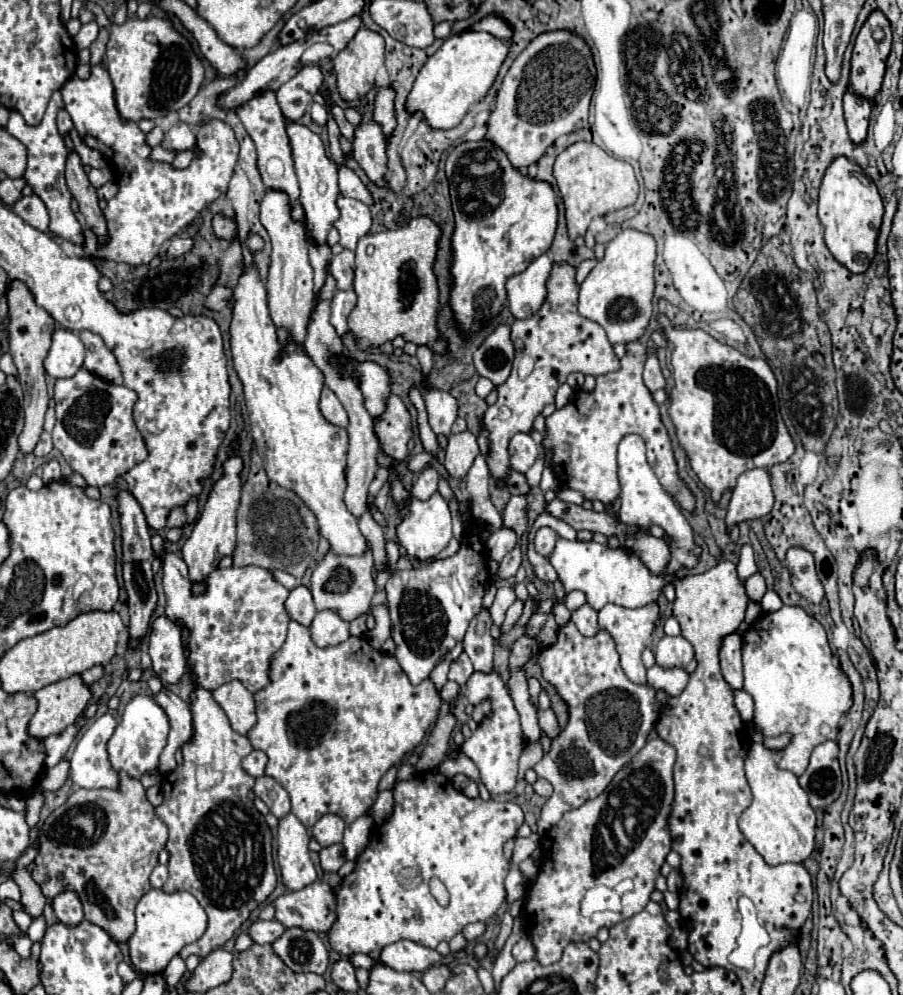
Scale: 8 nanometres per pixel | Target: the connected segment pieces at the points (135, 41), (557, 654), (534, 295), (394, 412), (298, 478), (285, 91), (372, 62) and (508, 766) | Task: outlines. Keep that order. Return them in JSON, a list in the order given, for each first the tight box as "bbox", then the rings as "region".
[{"bbox":[85,1,204,122],"region":[[[88,1],[85,6],[95,14],[99,27],[108,27],[110,32],[106,68],[114,84],[116,108],[122,120],[138,122],[142,118],[154,120],[166,116],[174,110],[174,96],[176,110],[180,110],[198,94],[204,80],[204,66],[190,42],[182,38],[182,34],[178,34],[168,20],[148,16],[146,20],[132,18],[116,25],[105,20],[103,9],[96,3]]]},{"bbox":[534,622,662,834],"region":[[[574,622],[558,628],[554,644],[538,654],[542,678],[554,686],[568,706],[568,722],[552,740],[550,750],[534,766],[538,778],[552,784],[554,794],[542,806],[538,834],[546,834],[564,812],[582,806],[586,800],[600,796],[612,782],[614,774],[626,766],[648,740],[654,722],[660,716],[662,702],[648,684],[634,684],[624,674],[612,636],[598,630],[596,636],[582,636]]]},{"bbox":[506,254,552,318],"region":[[[542,254],[524,272],[514,274],[506,282],[508,308],[514,318],[530,318],[542,306],[546,298],[546,278],[550,274],[552,260]]]},{"bbox":[374,394,414,460],"region":[[[396,394],[386,398],[386,410],[376,418],[374,432],[384,454],[396,460],[404,460],[408,456],[408,440],[414,434],[412,420],[404,402]]]},{"bbox":[230,266,364,554],"region":[[[254,266],[246,268],[240,276],[238,286],[234,288],[234,312],[230,324],[230,344],[234,368],[244,384],[244,398],[248,408],[248,418],[252,422],[252,436],[256,446],[266,456],[266,472],[270,480],[276,484],[294,490],[306,506],[314,512],[318,520],[320,534],[330,542],[332,552],[336,554],[362,554],[364,536],[358,530],[358,518],[352,516],[344,506],[344,490],[346,490],[346,452],[348,452],[348,434],[344,428],[332,426],[324,420],[318,410],[320,390],[324,386],[322,372],[314,366],[314,362],[300,350],[288,350],[286,356],[278,358],[280,346],[276,342],[276,328],[268,314],[266,304],[266,288],[260,282],[258,270]]]},{"bbox":[276,66,324,120],"region":[[[304,66],[294,78],[282,84],[276,96],[278,96],[278,104],[284,116],[292,120],[302,118],[314,94],[320,92],[322,84],[324,84],[324,76],[318,66]]]},{"bbox":[334,28,384,100],"region":[[[360,28],[350,44],[334,58],[338,92],[342,100],[358,100],[366,96],[378,68],[384,64],[384,38],[368,28]]]},{"bbox":[460,672,524,796],"region":[[[474,672],[470,676],[470,680],[468,680],[468,684],[466,684],[466,696],[468,696],[470,704],[474,704],[474,706],[480,700],[490,698],[494,714],[480,722],[478,730],[472,732],[472,736],[460,746],[460,750],[476,764],[476,768],[480,770],[482,784],[488,788],[488,792],[492,796],[508,794],[516,786],[516,780],[518,780],[518,758],[520,758],[522,748],[524,748],[520,720],[518,720],[518,712],[514,708],[514,702],[512,702],[510,694],[506,692],[506,688],[504,688],[504,684],[502,684],[502,680],[500,680],[500,676],[496,672],[492,672],[492,674]]]}]

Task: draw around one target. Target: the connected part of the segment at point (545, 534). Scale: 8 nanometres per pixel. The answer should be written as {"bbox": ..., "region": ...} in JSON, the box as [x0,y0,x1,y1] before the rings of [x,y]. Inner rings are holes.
{"bbox":[534,528,558,556],"region":[[[540,528],[534,536],[534,548],[540,556],[550,556],[554,552],[558,534],[552,528]]]}

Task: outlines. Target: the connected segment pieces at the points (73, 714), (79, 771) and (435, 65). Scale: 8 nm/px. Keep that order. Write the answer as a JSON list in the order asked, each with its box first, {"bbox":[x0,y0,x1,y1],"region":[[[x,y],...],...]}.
[{"bbox":[28,674,92,738],"region":[[[80,674],[48,684],[34,692],[34,696],[38,700],[38,710],[30,720],[28,732],[36,738],[60,734],[82,714],[82,710],[92,700],[90,686],[82,680]]]},{"bbox":[70,714,118,788],"region":[[[104,714],[96,718],[78,738],[70,758],[70,776],[78,788],[116,788],[118,774],[108,758],[108,740],[116,730],[116,718]]]},{"bbox":[406,14,514,130],"region":[[[488,14],[472,28],[446,38],[438,52],[422,66],[406,108],[410,108],[410,112],[422,112],[424,120],[432,128],[448,130],[460,124],[466,110],[474,102],[480,102],[494,84],[494,78],[510,50],[512,36],[514,30],[502,16]]]}]

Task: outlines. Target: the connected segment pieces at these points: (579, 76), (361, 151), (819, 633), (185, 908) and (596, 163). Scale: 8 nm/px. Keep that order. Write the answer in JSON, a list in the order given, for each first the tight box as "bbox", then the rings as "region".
[{"bbox":[486,30,596,168],"region":[[[554,30],[536,36],[526,46],[526,50],[514,60],[514,64],[510,66],[508,74],[502,80],[494,110],[488,120],[486,138],[498,144],[516,168],[538,162],[540,156],[546,152],[546,148],[552,146],[558,136],[570,134],[588,124],[588,108],[594,80],[596,80],[596,68],[592,62],[592,52],[582,36],[574,34],[572,30]]]},{"bbox":[352,120,388,188],"region":[[[370,120],[370,122],[362,122],[356,128],[352,154],[376,186],[388,188],[388,182],[386,182],[386,172],[388,172],[386,140],[384,140],[380,124],[374,124]]]},{"bbox":[742,606,852,776],"region":[[[782,606],[778,612],[758,616],[742,642],[744,690],[754,698],[754,724],[764,736],[784,732],[794,736],[778,766],[800,776],[812,750],[834,738],[840,718],[852,706],[850,682],[832,660],[822,624],[800,606]]]},{"bbox":[128,888,206,974],"region":[[[152,888],[136,906],[136,932],[128,938],[130,946],[130,960],[132,964],[144,974],[162,974],[168,962],[190,942],[196,942],[206,932],[206,912],[198,904],[198,900],[190,892],[174,892],[168,894],[160,888]]]},{"bbox":[554,142,638,240],"region":[[[576,142],[568,146],[556,158],[554,176],[558,180],[558,188],[564,200],[570,240],[584,236],[592,218],[632,206],[638,198],[638,180],[634,168],[624,160],[612,158],[592,142]]]}]

